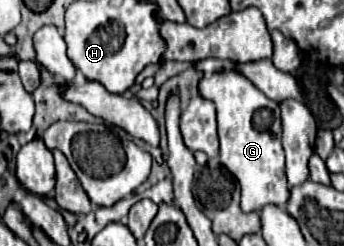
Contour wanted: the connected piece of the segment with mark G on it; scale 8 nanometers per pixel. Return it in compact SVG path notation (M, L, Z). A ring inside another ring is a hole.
M222 70L212 76L198 80L198 92L202 98L212 100L218 112L218 136L220 136L220 162L226 166L242 188L242 210L254 212L266 204L276 204L280 208L288 202L288 182L284 174L284 150L280 144L280 106L278 102L266 98L242 72ZM256 112L268 114L268 118L256 126Z

